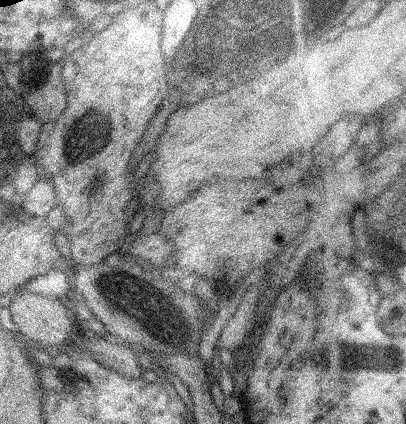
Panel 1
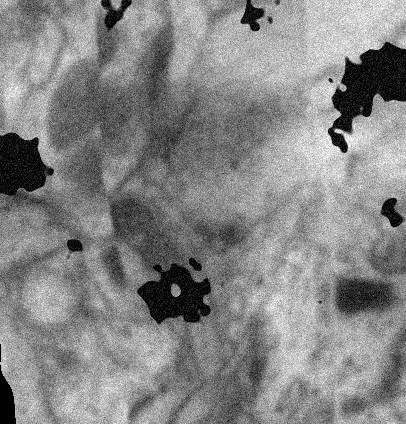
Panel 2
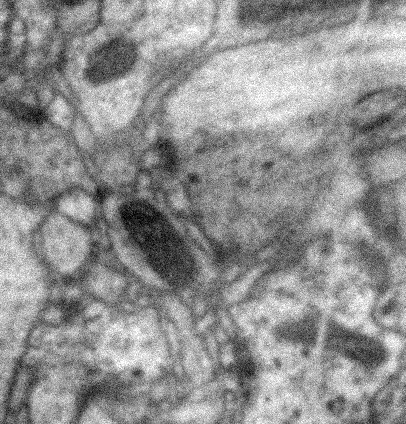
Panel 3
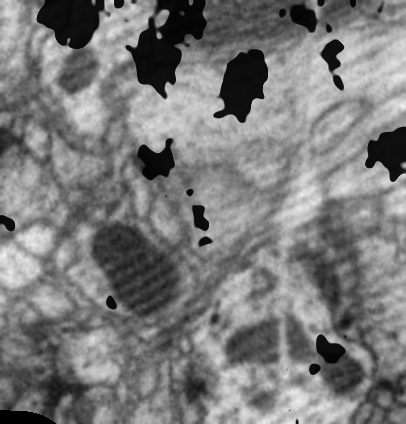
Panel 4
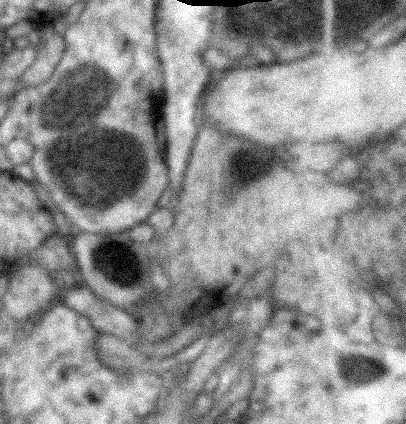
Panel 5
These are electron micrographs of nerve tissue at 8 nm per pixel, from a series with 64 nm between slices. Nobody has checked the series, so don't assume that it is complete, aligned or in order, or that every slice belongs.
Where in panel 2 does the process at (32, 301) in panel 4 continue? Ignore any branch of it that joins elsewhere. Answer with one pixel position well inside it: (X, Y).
(124, 348)

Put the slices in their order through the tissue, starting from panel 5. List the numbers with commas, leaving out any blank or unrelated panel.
5, 2, 1, 3, 4

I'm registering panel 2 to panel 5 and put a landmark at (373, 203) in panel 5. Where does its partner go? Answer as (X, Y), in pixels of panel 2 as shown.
(384, 132)

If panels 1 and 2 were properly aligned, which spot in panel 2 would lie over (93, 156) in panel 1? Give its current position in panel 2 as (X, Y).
(85, 134)

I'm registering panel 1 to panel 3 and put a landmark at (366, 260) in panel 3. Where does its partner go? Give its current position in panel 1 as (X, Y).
(356, 272)

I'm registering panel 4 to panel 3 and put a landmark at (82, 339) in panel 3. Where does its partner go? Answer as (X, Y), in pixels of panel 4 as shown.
(44, 350)

